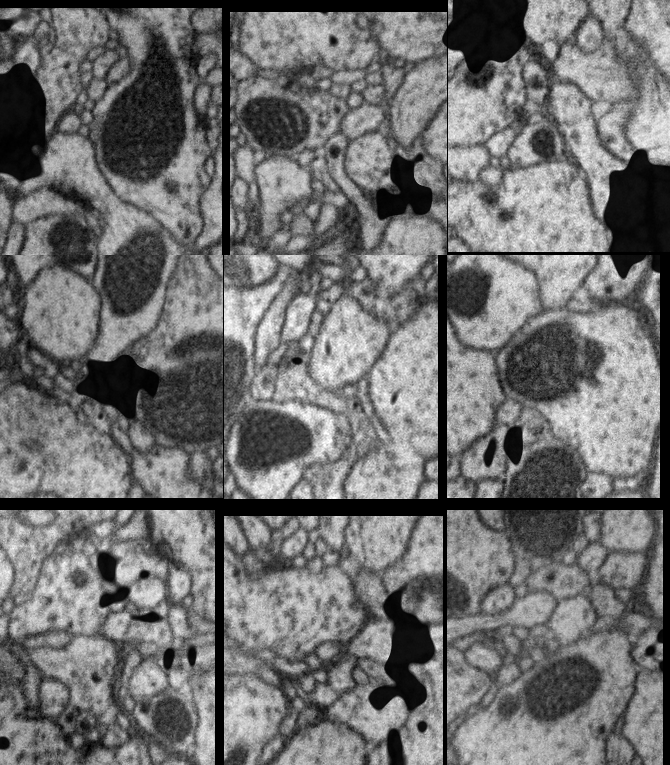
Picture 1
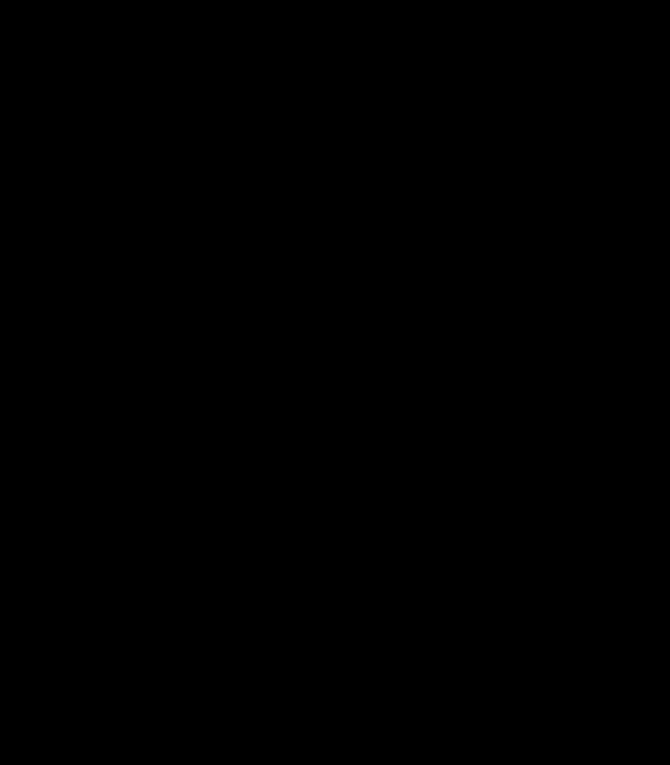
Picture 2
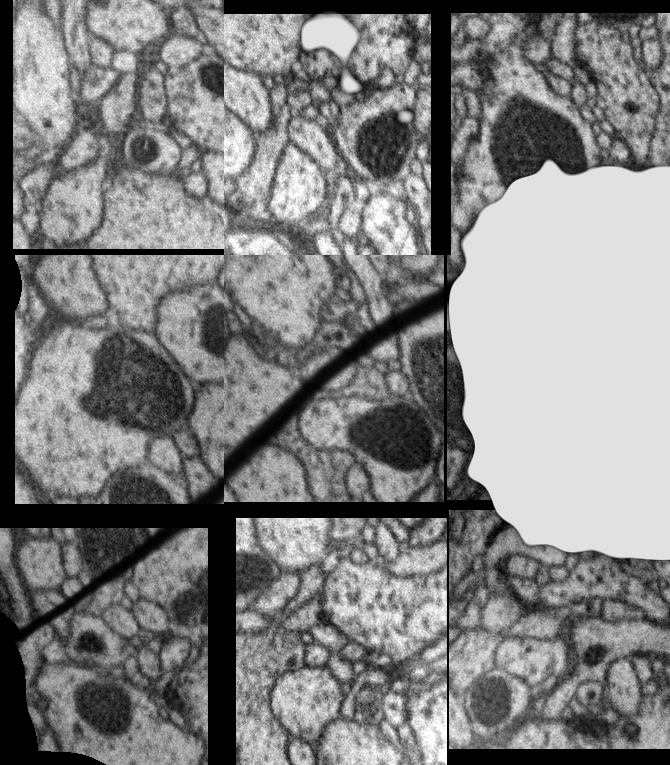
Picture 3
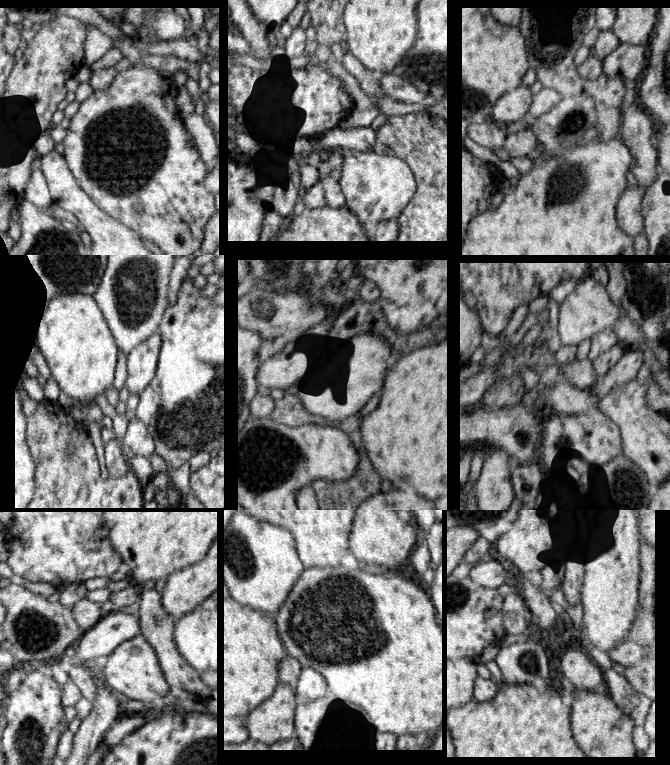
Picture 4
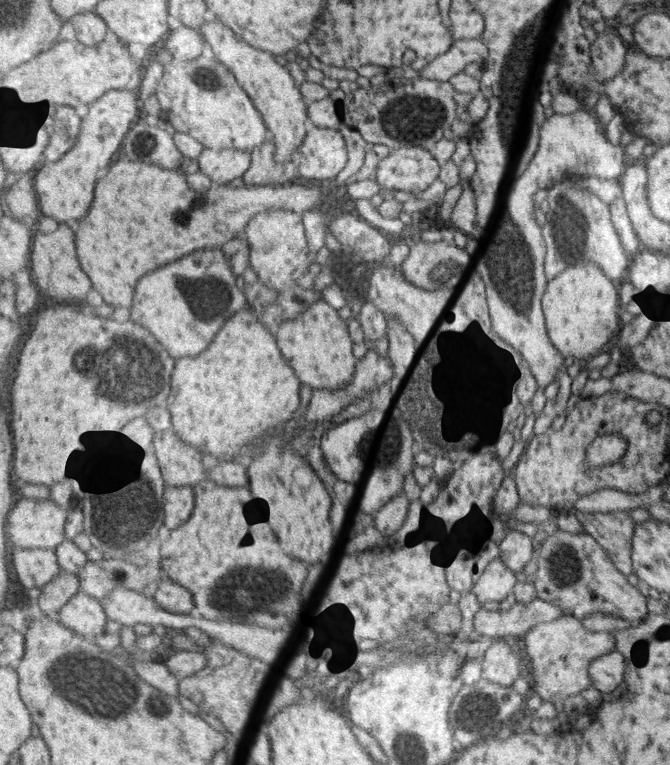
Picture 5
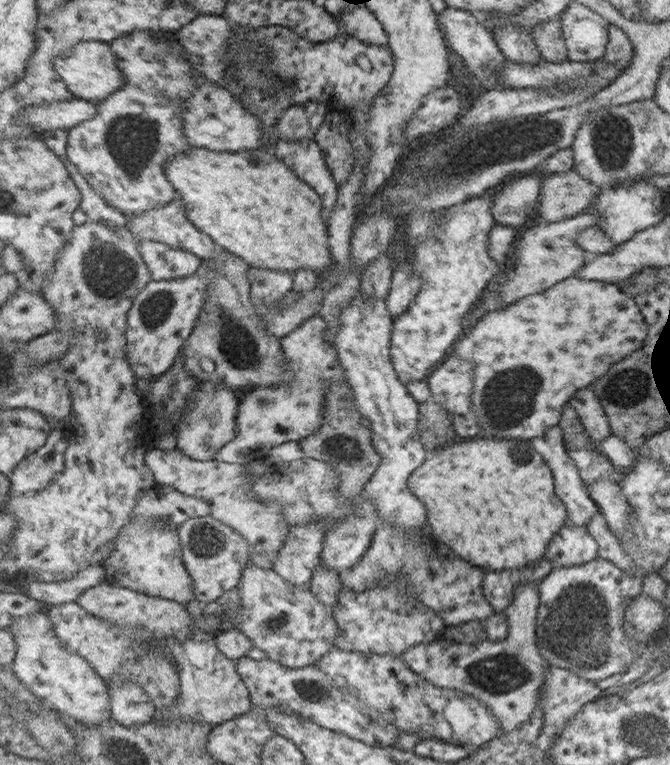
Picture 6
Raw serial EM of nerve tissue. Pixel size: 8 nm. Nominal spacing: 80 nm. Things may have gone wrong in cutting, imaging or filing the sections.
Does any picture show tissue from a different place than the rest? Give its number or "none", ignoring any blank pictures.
6

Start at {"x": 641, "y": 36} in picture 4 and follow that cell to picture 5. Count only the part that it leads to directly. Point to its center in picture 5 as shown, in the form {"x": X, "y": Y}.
{"x": 36, "y": 524}

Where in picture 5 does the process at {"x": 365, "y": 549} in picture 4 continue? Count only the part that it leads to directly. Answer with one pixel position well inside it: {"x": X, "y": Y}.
{"x": 53, "y": 264}

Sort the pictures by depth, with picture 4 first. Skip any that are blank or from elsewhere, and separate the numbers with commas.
4, 3, 1, 5

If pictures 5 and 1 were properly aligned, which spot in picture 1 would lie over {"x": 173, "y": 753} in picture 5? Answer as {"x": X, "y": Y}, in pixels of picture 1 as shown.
{"x": 498, "y": 751}

